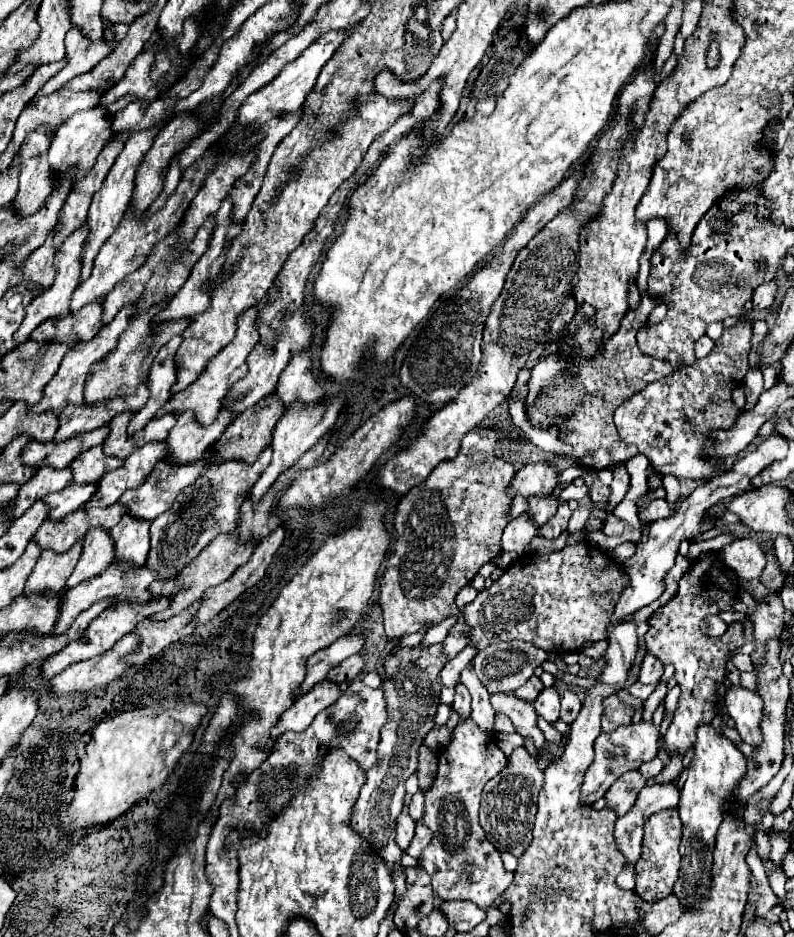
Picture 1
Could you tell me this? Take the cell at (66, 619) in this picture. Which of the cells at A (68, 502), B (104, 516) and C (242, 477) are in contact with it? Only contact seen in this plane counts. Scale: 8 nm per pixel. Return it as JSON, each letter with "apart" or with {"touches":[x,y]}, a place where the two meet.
{"A":"apart","B":"apart","C":{"touches":[153,569]}}

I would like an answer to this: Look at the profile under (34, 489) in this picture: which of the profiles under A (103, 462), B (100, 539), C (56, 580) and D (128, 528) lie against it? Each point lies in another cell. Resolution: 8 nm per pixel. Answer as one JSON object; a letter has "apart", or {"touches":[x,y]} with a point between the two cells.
{"A":{"touches":[72,473]},"B":"apart","C":"apart","D":"apart"}

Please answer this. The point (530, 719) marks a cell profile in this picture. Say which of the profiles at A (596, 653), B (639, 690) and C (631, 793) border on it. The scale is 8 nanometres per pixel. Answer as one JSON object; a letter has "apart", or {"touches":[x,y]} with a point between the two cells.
{"A":"apart","B":"apart","C":"apart"}

